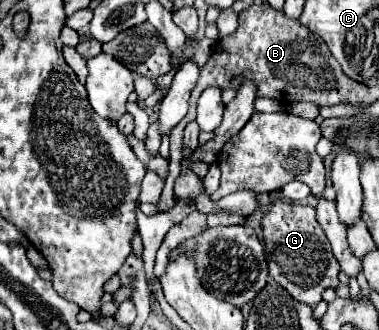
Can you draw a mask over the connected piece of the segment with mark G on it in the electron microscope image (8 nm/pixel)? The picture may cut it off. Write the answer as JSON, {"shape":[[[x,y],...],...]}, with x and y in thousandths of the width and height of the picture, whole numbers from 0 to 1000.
{"shape":[[[731,606],[710,624],[704,648],[689,667],[699,715],[699,770],[710,800],[715,842],[747,867],[784,915],[831,927],[847,915],[858,873],[894,867],[894,806],[858,703],[831,667],[831,630],[799,618],[757,618]]]}

